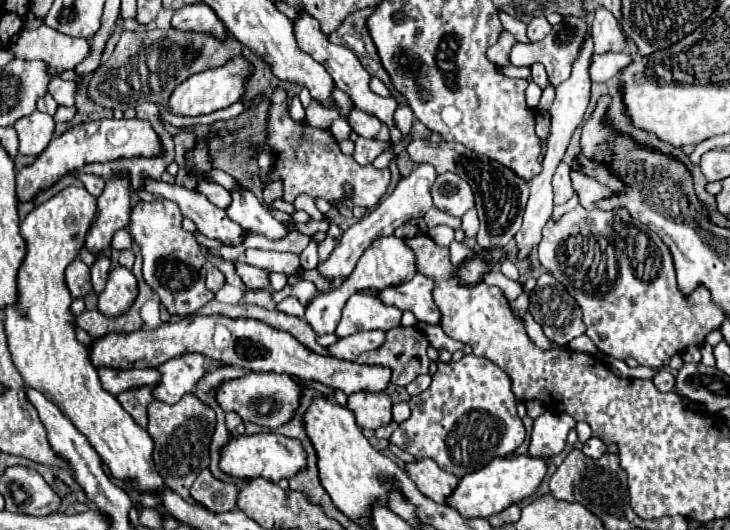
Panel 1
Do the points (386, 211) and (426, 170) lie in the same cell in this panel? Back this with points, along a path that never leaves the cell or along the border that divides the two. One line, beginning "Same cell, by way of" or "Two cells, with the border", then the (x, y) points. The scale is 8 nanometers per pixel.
Same cell, by way of (412, 181)

